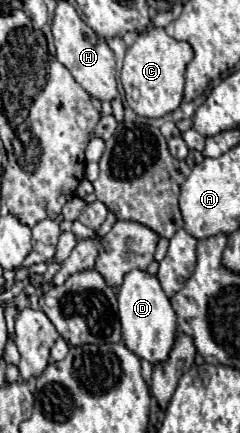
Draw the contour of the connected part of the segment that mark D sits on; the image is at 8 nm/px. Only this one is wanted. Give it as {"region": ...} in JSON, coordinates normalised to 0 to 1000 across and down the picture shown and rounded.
{"region":[[[550,624],[517,637],[517,651],[492,670],[500,702],[500,748],[508,748],[508,785],[542,813],[558,813],[583,831],[617,831],[633,845],[700,831],[742,767],[733,721],[683,679],[658,642],[625,637],[592,624]]]}

